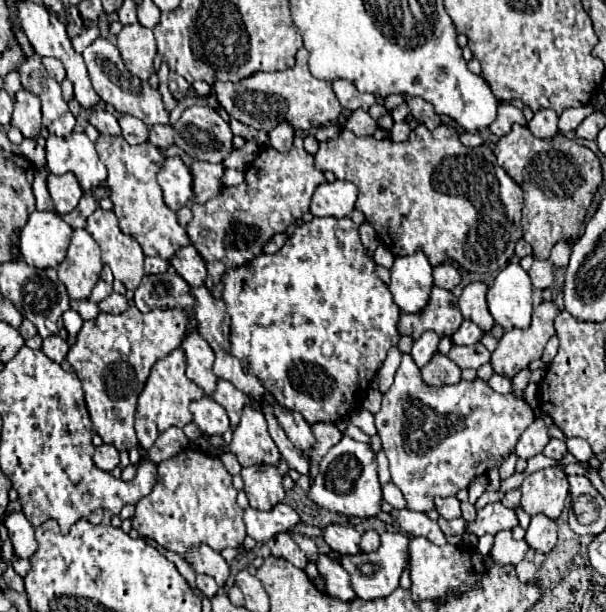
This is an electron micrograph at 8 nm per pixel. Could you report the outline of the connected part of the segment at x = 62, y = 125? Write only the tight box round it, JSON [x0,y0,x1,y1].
[19,57,75,137]

